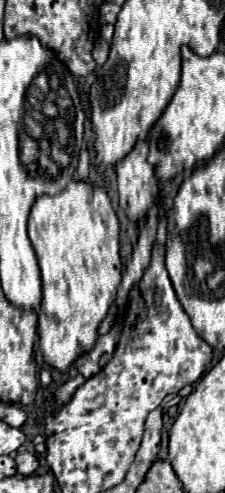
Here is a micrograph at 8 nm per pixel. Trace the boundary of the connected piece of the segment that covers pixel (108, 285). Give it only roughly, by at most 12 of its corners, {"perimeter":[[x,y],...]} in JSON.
{"perimeter":[[103,187],[37,197],[27,231],[47,365],[95,345],[121,283]]}

